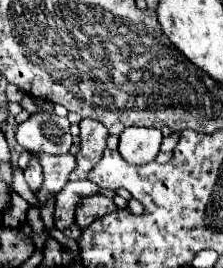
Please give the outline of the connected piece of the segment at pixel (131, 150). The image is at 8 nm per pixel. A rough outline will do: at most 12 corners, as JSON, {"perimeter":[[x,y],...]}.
{"perimeter":[[130,127],[120,135],[118,153],[130,165],[156,159],[162,133]]}

